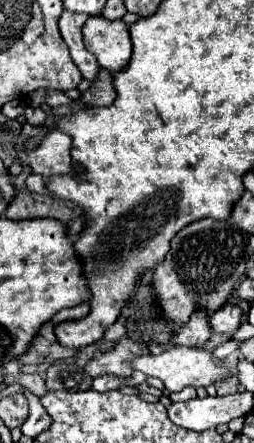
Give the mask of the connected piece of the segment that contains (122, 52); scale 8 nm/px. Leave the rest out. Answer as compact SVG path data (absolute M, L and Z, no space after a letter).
M91 16L83 26L85 48L111 74L117 74L131 60L131 38L127 28L123 20L109 22L101 16Z

